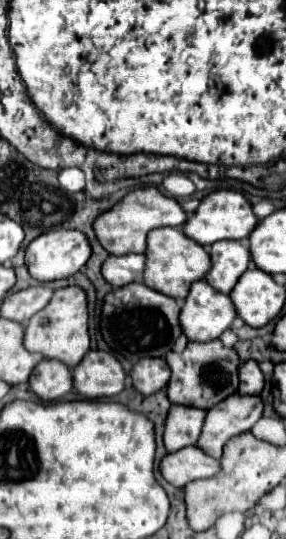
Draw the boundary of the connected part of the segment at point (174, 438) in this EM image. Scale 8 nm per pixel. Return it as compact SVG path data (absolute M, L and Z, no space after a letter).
M170 406L166 422L164 422L164 446L166 452L176 452L184 446L196 444L206 412L200 408L186 408L186 406Z

